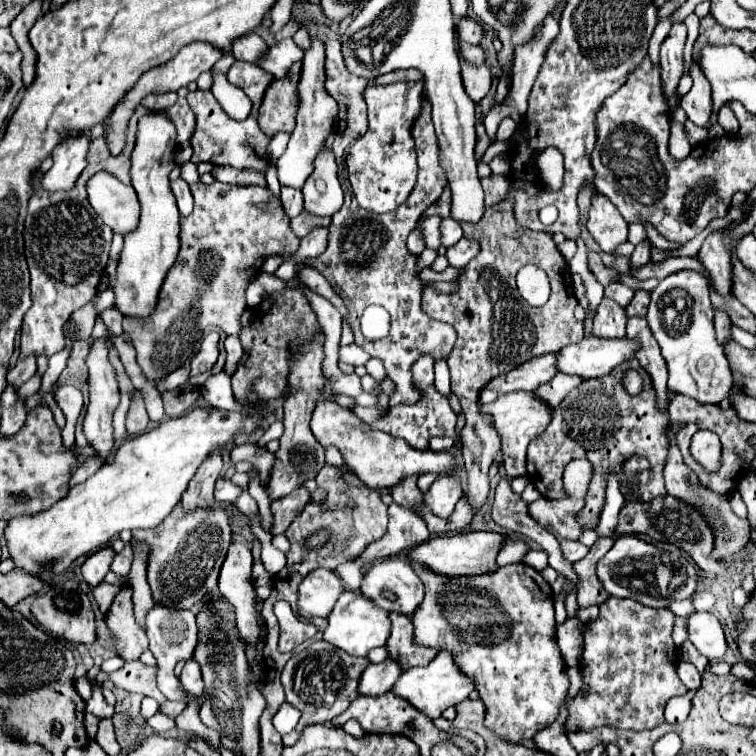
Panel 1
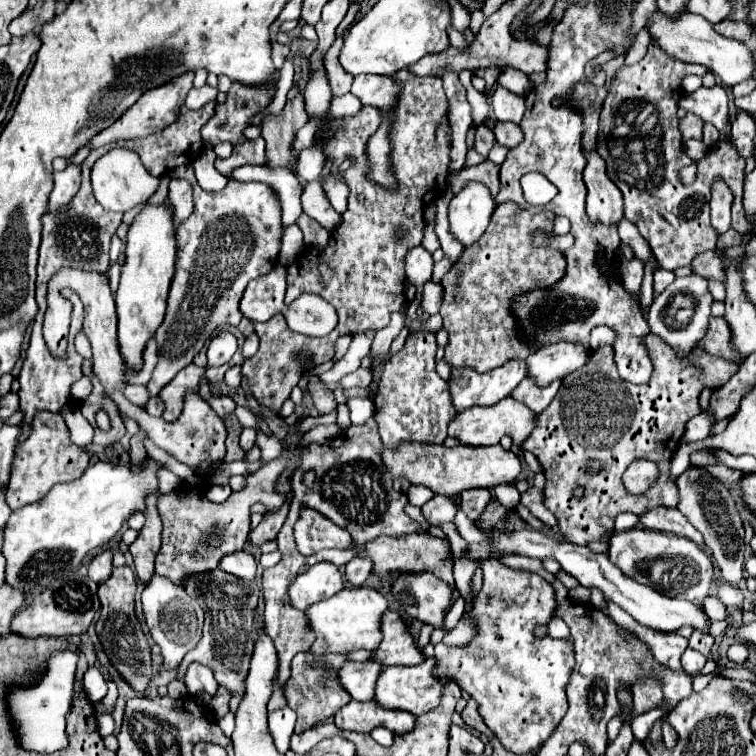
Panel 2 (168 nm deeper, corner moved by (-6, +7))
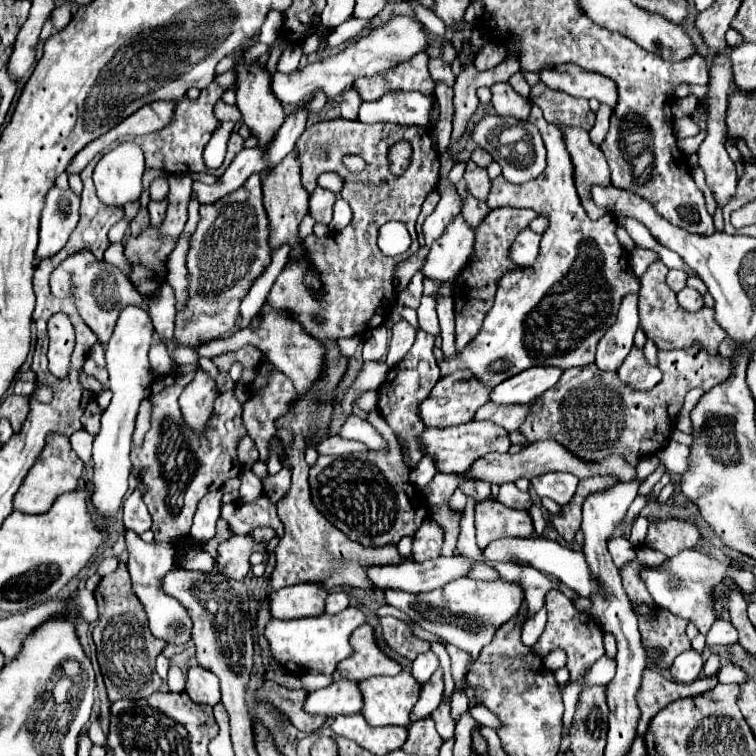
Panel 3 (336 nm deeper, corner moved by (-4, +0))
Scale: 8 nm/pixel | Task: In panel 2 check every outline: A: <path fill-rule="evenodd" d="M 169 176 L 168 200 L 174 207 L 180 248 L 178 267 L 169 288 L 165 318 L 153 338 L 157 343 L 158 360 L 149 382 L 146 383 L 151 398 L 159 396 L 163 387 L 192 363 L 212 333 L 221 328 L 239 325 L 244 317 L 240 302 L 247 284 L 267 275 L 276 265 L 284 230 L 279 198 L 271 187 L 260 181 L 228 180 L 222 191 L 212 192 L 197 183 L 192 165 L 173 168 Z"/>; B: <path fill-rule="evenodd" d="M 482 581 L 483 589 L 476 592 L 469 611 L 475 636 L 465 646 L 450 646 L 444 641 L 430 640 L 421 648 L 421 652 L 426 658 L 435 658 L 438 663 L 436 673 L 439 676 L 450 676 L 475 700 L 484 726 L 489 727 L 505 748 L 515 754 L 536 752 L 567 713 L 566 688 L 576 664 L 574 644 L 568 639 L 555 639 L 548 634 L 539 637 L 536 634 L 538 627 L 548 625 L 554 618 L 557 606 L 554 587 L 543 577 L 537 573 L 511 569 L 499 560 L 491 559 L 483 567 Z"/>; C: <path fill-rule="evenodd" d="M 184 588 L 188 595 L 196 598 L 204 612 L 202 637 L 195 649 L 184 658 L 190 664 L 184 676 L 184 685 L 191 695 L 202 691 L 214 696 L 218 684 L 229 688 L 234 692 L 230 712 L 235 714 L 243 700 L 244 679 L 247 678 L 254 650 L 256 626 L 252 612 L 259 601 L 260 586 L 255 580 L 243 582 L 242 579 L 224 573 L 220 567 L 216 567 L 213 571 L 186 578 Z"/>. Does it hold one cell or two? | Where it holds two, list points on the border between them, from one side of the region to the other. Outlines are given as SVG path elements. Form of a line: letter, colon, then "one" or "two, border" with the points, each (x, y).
A: two, border (170, 178), (184, 178), (191, 185), (193, 191), (193, 210), (187, 218), (177, 223)
B: one
C: two, border (189, 663), (194, 660), (205, 665), (214, 676), (217, 684)

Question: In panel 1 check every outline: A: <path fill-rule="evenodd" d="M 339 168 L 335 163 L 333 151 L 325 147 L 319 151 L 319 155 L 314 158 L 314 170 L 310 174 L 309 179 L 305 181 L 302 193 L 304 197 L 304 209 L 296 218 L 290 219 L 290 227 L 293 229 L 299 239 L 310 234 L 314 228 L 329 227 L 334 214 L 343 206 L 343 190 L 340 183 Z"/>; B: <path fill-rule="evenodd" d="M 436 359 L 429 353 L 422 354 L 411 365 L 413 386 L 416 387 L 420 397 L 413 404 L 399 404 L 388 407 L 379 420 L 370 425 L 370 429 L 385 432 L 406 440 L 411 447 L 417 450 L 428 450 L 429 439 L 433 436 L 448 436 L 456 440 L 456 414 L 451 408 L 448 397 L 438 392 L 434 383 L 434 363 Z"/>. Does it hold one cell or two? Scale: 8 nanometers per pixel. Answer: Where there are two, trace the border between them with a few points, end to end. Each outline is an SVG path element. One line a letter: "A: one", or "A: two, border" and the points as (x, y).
A: two, border (304, 208), (315, 215), (329, 217)
B: one

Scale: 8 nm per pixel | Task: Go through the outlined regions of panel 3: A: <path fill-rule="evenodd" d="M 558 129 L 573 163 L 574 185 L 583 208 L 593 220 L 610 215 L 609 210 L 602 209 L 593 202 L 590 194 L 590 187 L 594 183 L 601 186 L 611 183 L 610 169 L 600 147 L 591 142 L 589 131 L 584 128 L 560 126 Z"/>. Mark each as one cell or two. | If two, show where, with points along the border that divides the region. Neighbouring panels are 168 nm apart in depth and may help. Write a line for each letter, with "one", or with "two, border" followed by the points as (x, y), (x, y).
A: one

